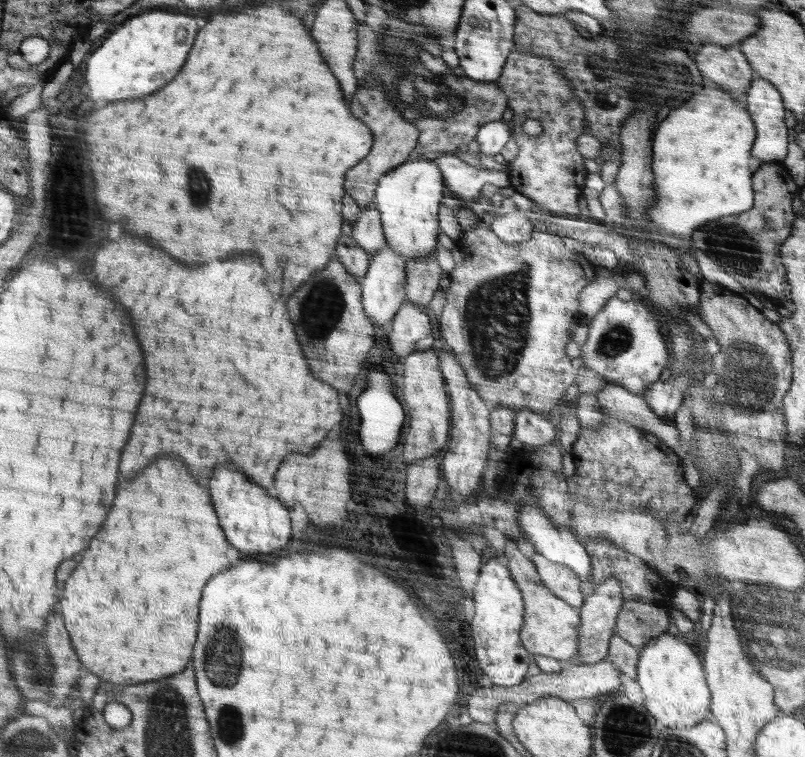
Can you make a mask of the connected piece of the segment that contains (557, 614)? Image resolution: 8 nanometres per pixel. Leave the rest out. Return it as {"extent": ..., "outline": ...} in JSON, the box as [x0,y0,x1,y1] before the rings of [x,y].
{"extent":[502,540,581,662],"outline":[[[514,540],[506,543],[502,557],[506,561],[512,581],[520,589],[524,603],[524,622],[519,632],[524,648],[532,656],[544,655],[566,662],[577,659],[580,652],[581,609],[570,606],[564,599],[558,598],[542,582],[532,558],[521,553]]]}

